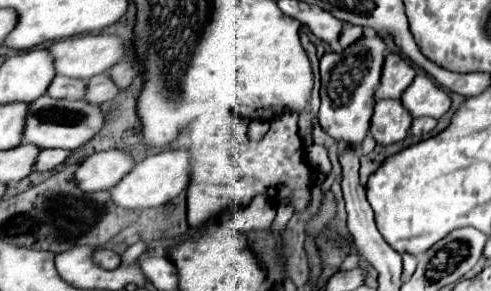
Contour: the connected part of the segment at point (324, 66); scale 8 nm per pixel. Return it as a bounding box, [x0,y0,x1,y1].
[317,34,385,146]

